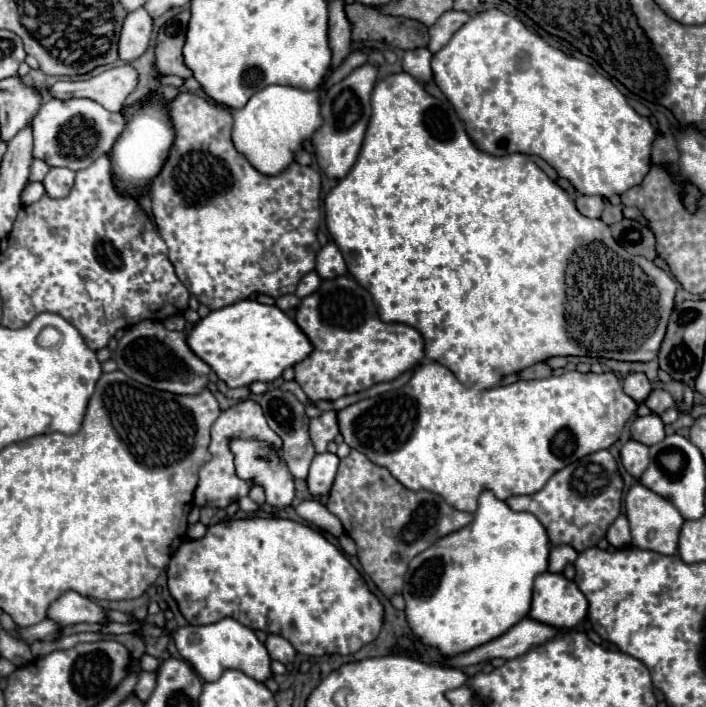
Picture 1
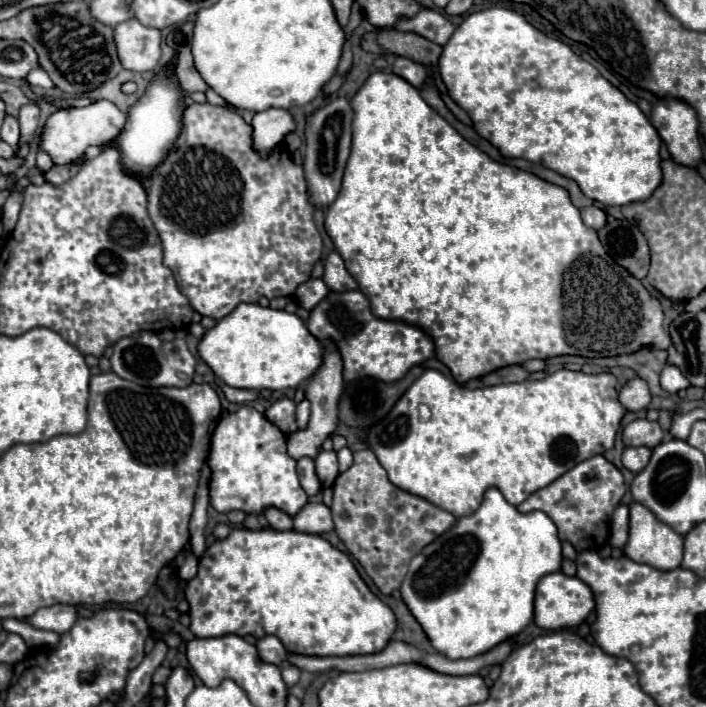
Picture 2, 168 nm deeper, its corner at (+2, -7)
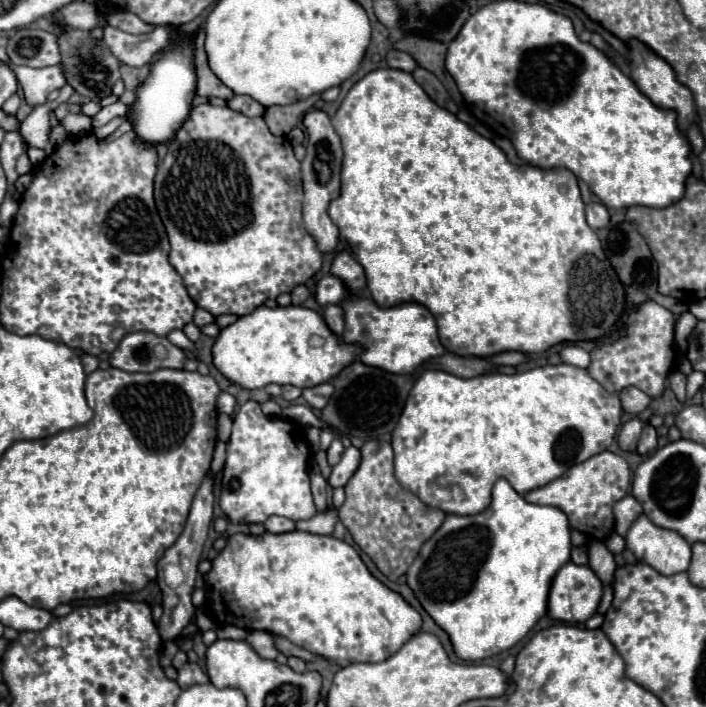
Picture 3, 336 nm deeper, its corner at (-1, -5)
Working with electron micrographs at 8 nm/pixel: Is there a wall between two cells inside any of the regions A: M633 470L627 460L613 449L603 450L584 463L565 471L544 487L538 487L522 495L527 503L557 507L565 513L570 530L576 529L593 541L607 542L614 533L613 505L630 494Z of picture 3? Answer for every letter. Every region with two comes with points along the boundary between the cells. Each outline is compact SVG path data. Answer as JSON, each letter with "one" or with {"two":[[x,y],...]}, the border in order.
{"A":"one"}

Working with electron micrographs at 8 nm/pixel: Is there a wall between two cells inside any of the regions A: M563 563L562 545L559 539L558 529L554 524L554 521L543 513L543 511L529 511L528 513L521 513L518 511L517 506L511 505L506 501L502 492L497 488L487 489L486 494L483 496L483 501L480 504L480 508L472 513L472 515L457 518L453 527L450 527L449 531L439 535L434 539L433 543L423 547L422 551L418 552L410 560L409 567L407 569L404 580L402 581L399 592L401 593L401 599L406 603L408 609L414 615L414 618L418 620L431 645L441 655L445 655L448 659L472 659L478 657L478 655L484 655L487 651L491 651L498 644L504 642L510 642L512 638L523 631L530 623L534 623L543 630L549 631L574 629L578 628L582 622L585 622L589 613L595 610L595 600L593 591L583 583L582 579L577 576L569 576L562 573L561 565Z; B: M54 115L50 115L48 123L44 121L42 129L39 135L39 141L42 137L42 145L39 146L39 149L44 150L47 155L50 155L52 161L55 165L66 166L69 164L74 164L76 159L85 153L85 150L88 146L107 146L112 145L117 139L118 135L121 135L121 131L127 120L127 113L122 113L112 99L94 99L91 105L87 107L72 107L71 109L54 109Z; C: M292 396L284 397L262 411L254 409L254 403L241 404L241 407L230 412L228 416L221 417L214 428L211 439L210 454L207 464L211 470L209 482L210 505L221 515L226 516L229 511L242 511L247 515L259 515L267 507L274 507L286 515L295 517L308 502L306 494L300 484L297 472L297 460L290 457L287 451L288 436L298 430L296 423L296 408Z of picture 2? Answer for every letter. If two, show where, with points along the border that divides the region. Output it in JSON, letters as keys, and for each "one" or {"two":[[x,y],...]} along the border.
{"A":{"two":[[560,571],[549,572],[536,584],[532,622]]},"B":"one","C":{"two":[[263,410],[264,415],[287,436]]}}

